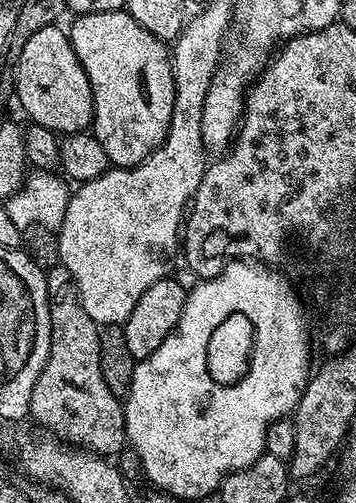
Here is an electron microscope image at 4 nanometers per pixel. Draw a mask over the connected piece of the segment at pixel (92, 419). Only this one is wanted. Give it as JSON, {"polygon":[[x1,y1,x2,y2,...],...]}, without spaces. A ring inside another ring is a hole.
{"polygon":[[67,268,49,269,46,289,50,295,50,353,32,390,30,416,63,444,93,452,95,456,117,457,128,444,126,414,123,401,108,390,100,370,100,325,88,318,88,310,84,310,78,287]]}

